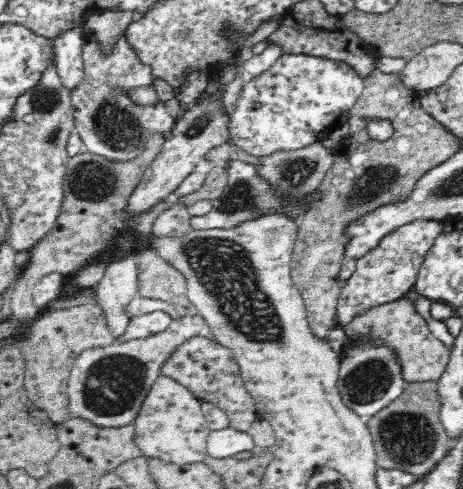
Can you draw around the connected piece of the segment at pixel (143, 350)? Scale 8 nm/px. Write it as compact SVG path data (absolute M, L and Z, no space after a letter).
M184 316L172 320L160 334L117 342L110 346L83 350L72 363L67 382L67 409L72 417L80 417L98 428L118 428L134 424L136 415L152 386L162 375L162 366L190 338L207 333L202 316Z

